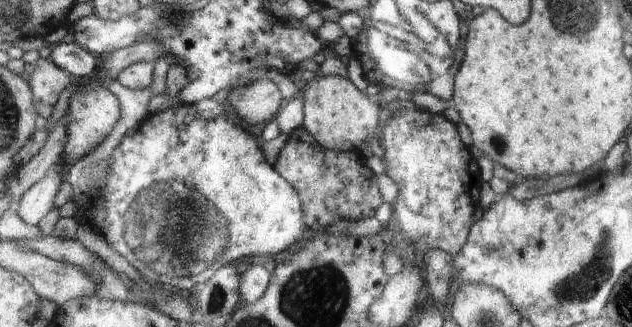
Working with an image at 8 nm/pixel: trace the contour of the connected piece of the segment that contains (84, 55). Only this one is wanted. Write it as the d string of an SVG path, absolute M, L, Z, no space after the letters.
M72 39L55 44L51 49L50 61L70 74L75 81L87 81L91 73L97 71L97 60Z

